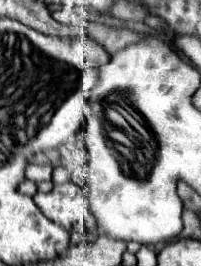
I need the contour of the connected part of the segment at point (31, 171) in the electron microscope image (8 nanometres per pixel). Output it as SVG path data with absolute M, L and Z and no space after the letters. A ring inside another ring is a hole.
M30 164L26 166L26 178L32 182L52 180L52 166L50 164Z

